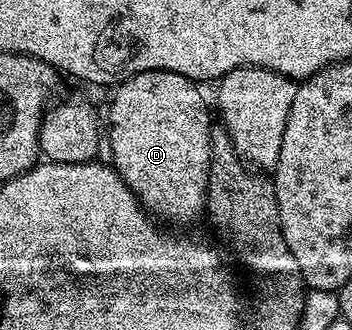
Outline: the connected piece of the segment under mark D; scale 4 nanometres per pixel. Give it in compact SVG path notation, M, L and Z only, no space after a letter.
M146 70L140 74L135 74L131 78L127 78L124 82L120 82L114 87L115 94L109 98L109 120L105 125L105 131L109 136L109 141L113 144L113 165L115 171L119 173L125 180L125 184L135 193L139 199L140 206L147 211L148 214L156 219L162 220L164 223L176 222L176 227L187 228L190 222L195 222L205 214L207 204L207 185L209 184L209 160L211 159L211 128L213 125L213 114L207 111L207 102L203 99L203 94L198 85L192 82L190 78L181 76L177 72L169 72L168 70Z

